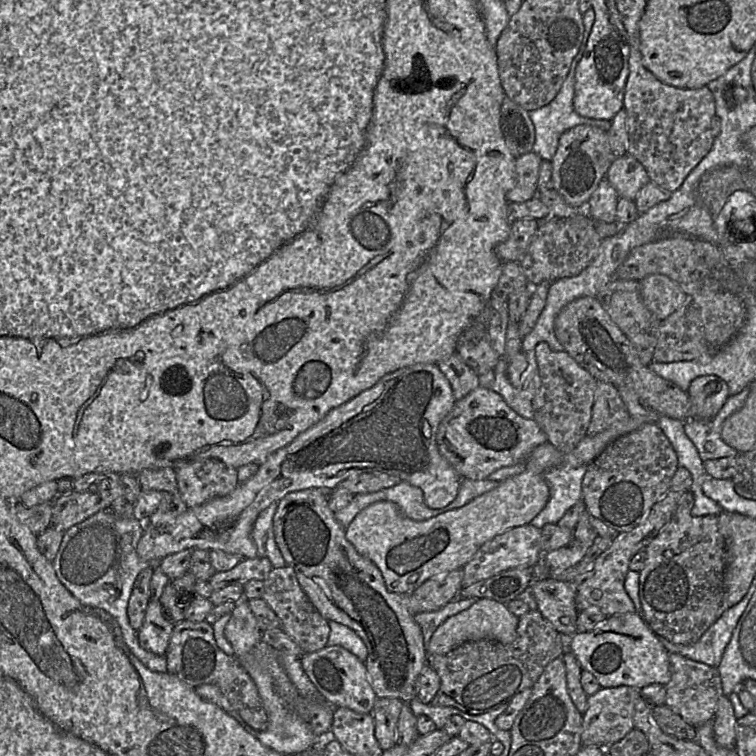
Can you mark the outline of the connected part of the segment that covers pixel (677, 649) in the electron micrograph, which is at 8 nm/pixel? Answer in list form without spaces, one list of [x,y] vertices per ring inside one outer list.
[[[747,595],[736,605],[728,609],[694,643],[674,644],[663,637],[658,637],[669,653],[678,653],[684,657],[708,666],[718,666],[732,633],[745,611],[751,595]]]

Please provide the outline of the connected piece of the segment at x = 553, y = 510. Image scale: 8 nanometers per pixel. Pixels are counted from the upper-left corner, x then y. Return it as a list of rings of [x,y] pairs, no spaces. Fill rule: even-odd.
[[[560,465],[548,469],[544,477],[549,486],[549,500],[530,525],[541,529],[547,524],[556,524],[579,502],[582,498],[582,480],[585,472],[586,466]]]

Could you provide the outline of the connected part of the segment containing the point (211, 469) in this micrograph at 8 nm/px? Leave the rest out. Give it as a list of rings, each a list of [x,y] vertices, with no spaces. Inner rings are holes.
[[[206,458],[179,466],[177,490],[188,508],[231,493],[239,484],[237,468]]]

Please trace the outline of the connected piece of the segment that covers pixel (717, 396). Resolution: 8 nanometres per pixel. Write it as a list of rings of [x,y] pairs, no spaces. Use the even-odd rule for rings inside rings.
[[[716,375],[693,379],[687,392],[692,402],[694,418],[705,420],[713,418],[729,397],[727,383]]]

